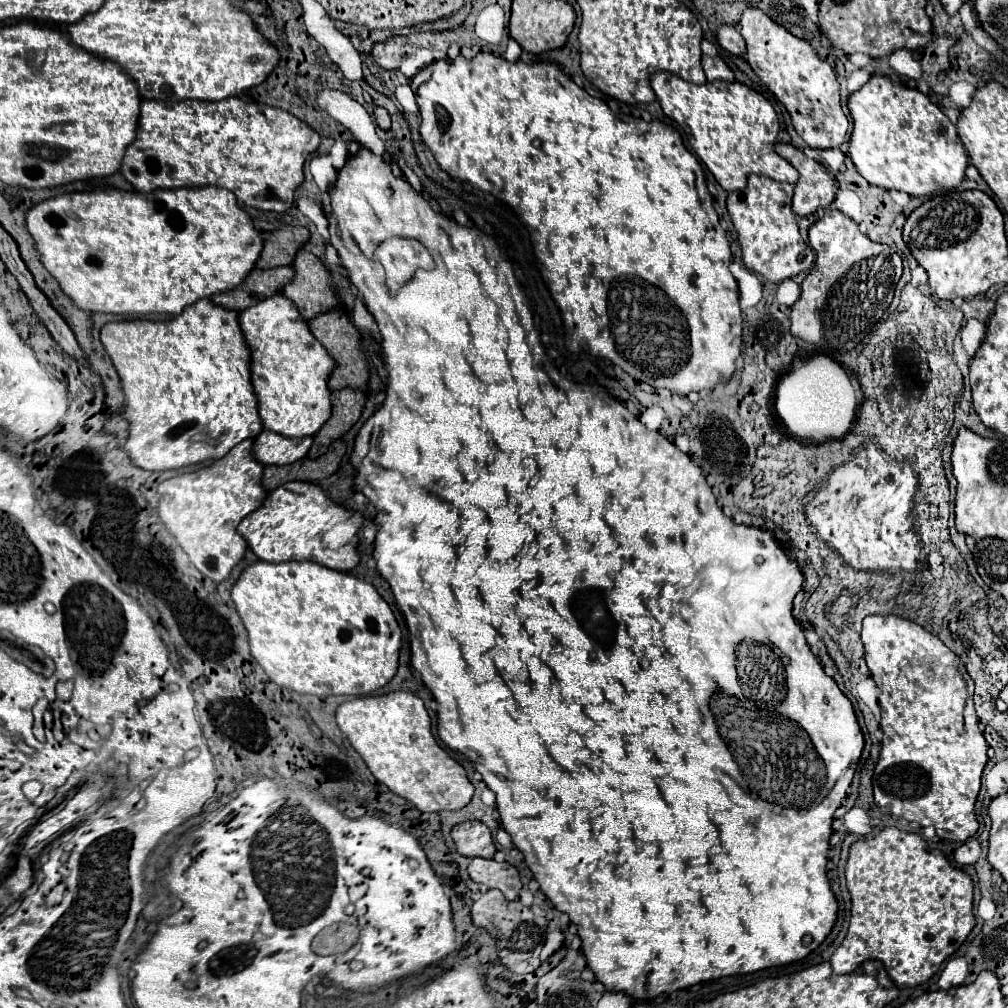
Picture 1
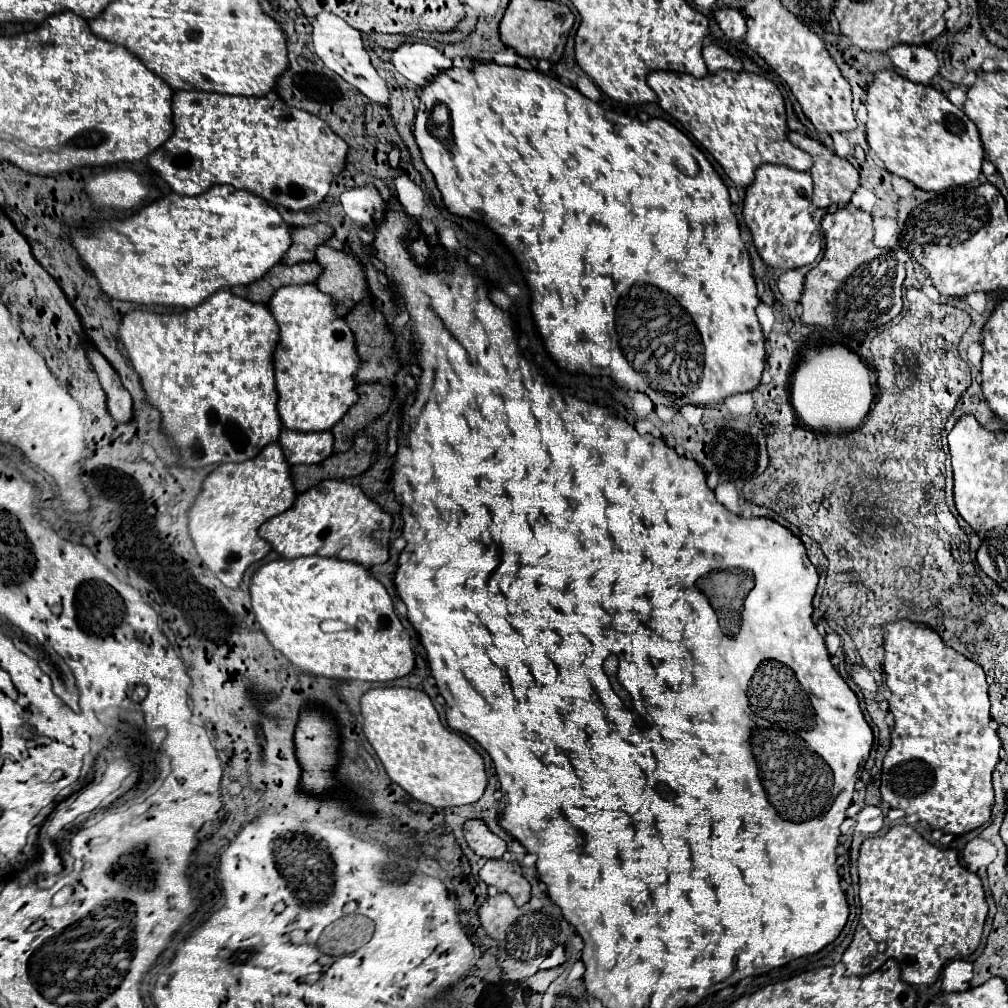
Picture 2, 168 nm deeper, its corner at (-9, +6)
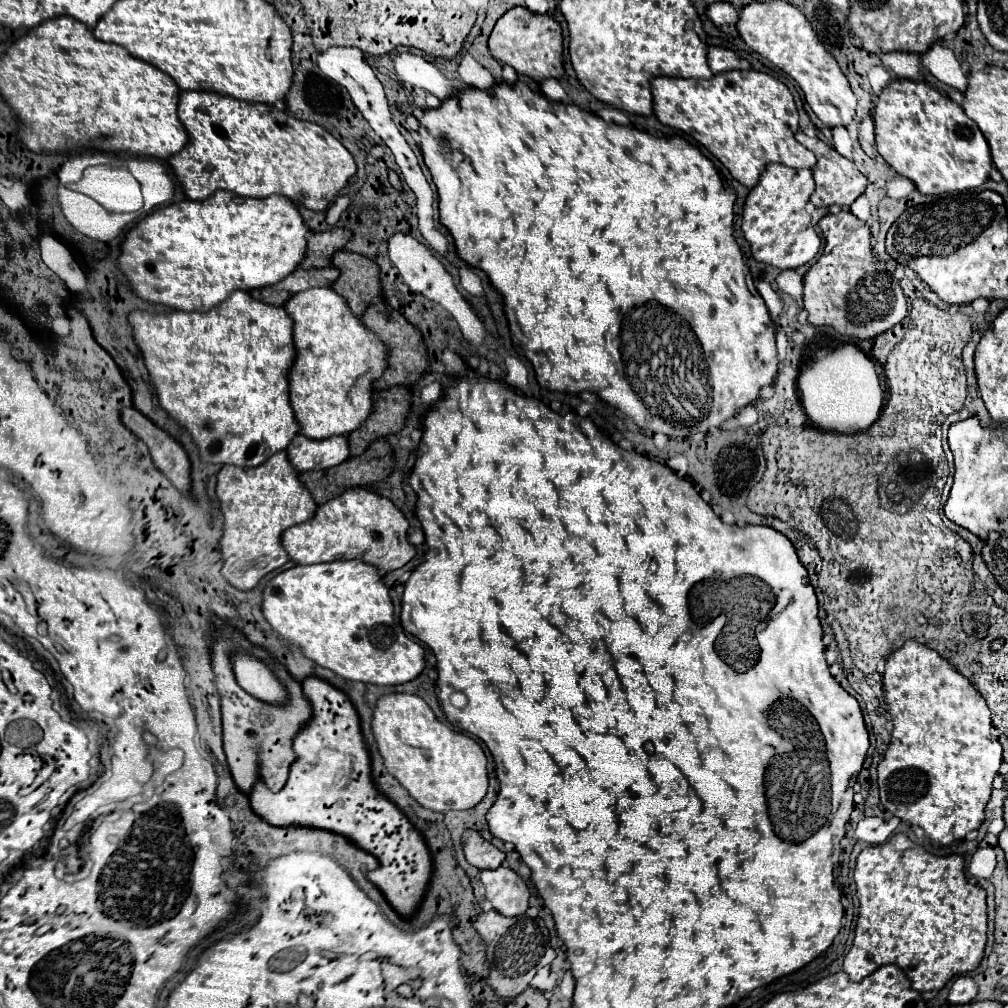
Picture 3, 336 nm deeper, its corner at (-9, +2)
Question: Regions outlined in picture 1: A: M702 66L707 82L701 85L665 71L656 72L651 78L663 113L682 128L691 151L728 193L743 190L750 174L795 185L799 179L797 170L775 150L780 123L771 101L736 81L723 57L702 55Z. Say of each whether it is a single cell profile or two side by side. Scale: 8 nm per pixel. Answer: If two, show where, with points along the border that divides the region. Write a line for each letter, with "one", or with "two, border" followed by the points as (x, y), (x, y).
A: two, border (736, 81), (715, 80), (707, 82)

